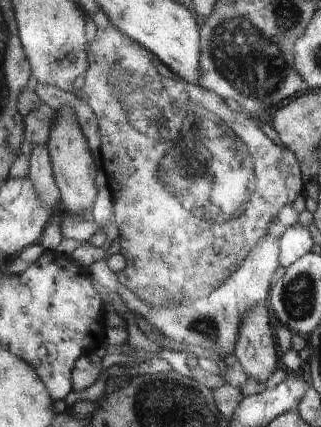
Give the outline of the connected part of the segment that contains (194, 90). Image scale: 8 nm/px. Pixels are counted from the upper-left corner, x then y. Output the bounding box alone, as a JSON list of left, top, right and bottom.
[81,22,305,308]

